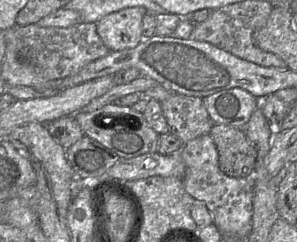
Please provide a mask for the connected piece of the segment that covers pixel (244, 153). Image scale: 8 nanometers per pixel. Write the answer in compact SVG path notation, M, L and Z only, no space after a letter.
M215 124L209 135L217 148L221 171L229 177L248 177L255 167L256 152L244 130Z

